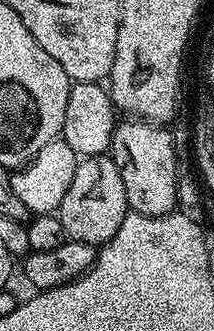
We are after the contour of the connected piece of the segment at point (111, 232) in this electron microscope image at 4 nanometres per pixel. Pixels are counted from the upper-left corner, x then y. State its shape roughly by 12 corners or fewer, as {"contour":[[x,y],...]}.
{"contour":[[113,157],[81,159],[57,212],[67,239],[101,248],[127,213]]}

